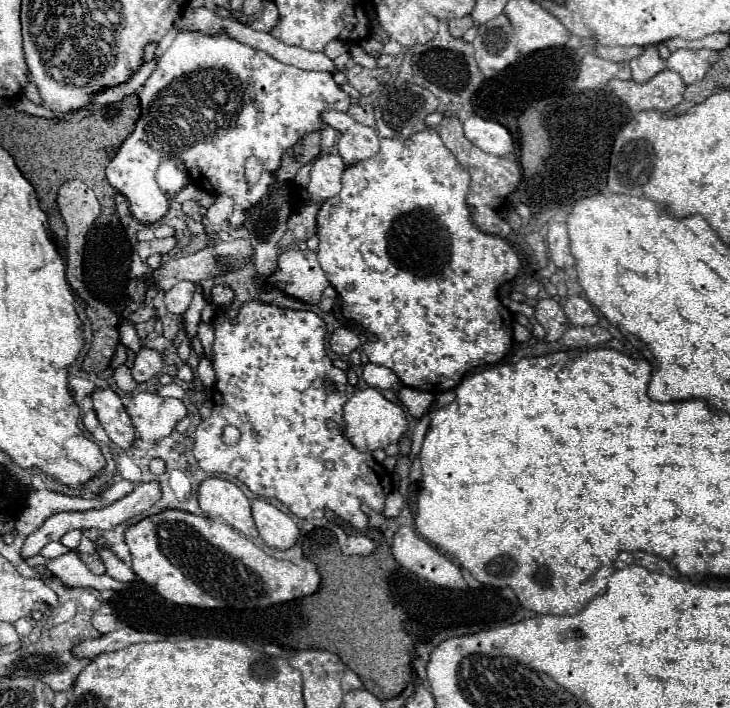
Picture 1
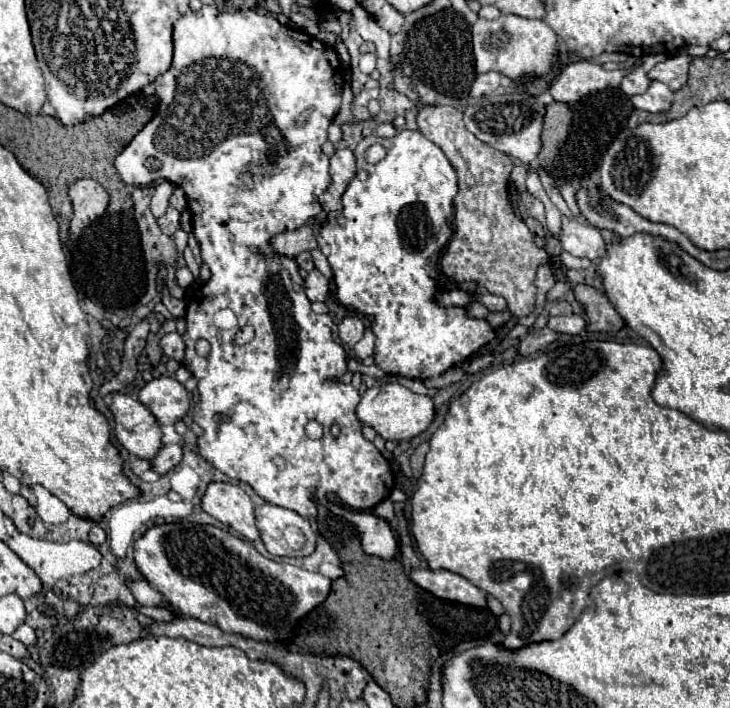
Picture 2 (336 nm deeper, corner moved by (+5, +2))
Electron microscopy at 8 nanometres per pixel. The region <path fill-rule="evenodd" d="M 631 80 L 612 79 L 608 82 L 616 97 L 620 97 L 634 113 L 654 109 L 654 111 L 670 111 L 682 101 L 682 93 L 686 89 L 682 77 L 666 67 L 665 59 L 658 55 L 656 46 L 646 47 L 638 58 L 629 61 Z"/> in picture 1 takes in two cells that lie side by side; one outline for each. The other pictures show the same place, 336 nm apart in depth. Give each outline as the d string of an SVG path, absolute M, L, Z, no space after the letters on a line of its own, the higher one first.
M656 46L646 47L638 58L629 61L631 69L631 80L636 83L647 83L652 77L655 77L667 69L665 59L661 59L658 55Z
M664 69L647 83L636 83L633 80L612 79L608 82L616 97L620 97L634 113L654 109L670 111L682 101L686 89L678 73Z

